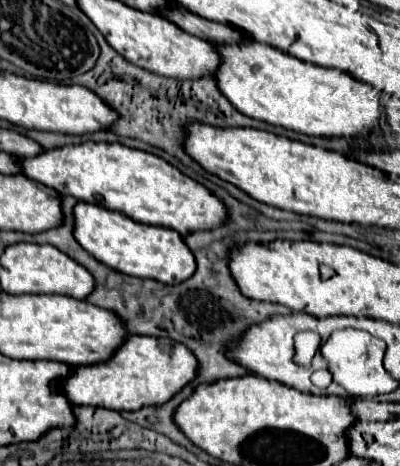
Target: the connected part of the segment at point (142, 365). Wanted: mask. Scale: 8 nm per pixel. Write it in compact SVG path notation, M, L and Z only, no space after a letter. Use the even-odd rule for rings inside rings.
M129 336L111 358L99 364L71 368L67 380L63 382L67 400L75 406L101 406L117 412L167 402L191 378L195 378L197 362L187 346L169 342L171 352L165 352L161 344L163 342L153 336Z

